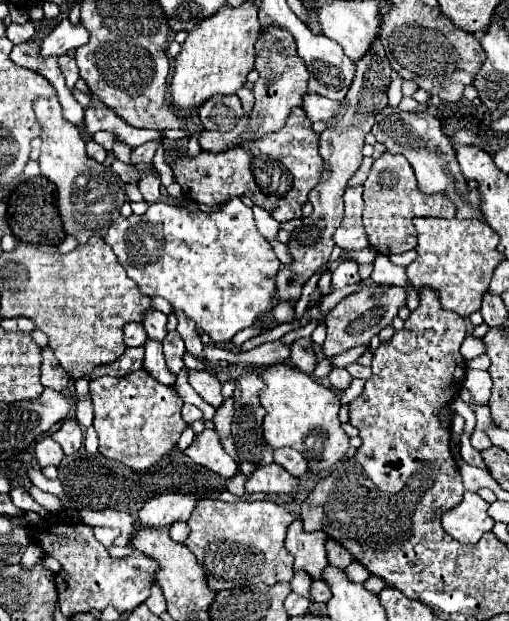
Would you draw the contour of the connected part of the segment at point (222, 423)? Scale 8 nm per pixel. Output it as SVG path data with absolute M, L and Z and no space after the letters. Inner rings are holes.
M227 398L227 400L223 402L223 406L217 408L213 422L215 422L215 430L217 430L219 438L221 438L223 448L227 450L229 456L235 458L235 444L233 444L233 438L231 438L231 418L233 418L233 414L235 414L233 398Z

